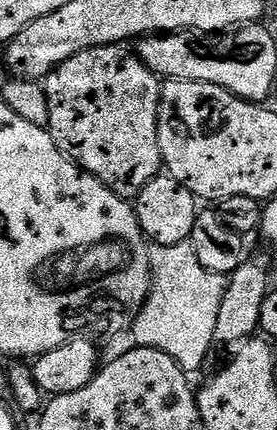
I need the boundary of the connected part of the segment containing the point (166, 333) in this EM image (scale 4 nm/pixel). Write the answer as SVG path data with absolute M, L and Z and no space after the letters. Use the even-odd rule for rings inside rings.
M189 242L151 246L149 263L150 293L131 325L133 344L137 348L164 351L188 375L194 375L215 344L216 320L227 276L202 267Z

